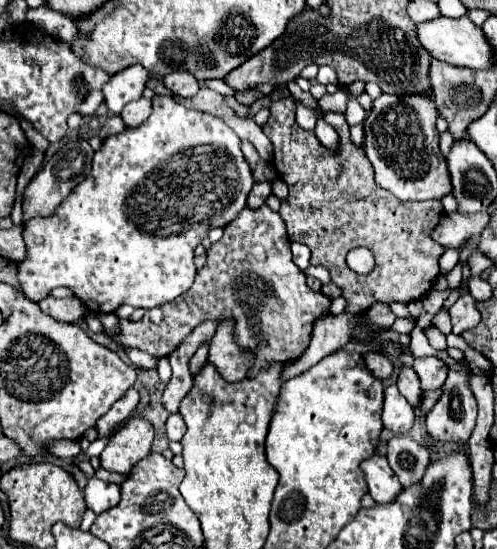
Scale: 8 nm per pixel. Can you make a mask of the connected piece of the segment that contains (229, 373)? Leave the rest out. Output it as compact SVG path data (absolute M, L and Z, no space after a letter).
M233 320L221 322L213 340L209 342L207 360L215 364L215 368L227 382L245 380L249 374L249 360L245 360L241 352L247 350L241 348L237 340L233 340Z

